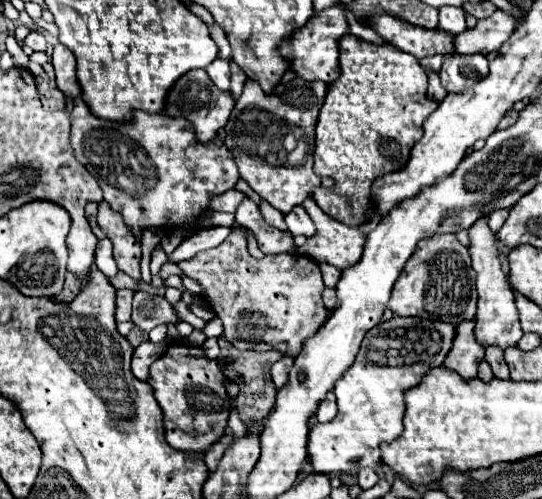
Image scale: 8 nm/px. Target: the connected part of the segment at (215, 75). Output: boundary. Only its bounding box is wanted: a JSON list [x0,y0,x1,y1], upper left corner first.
[205,60,229,90]

